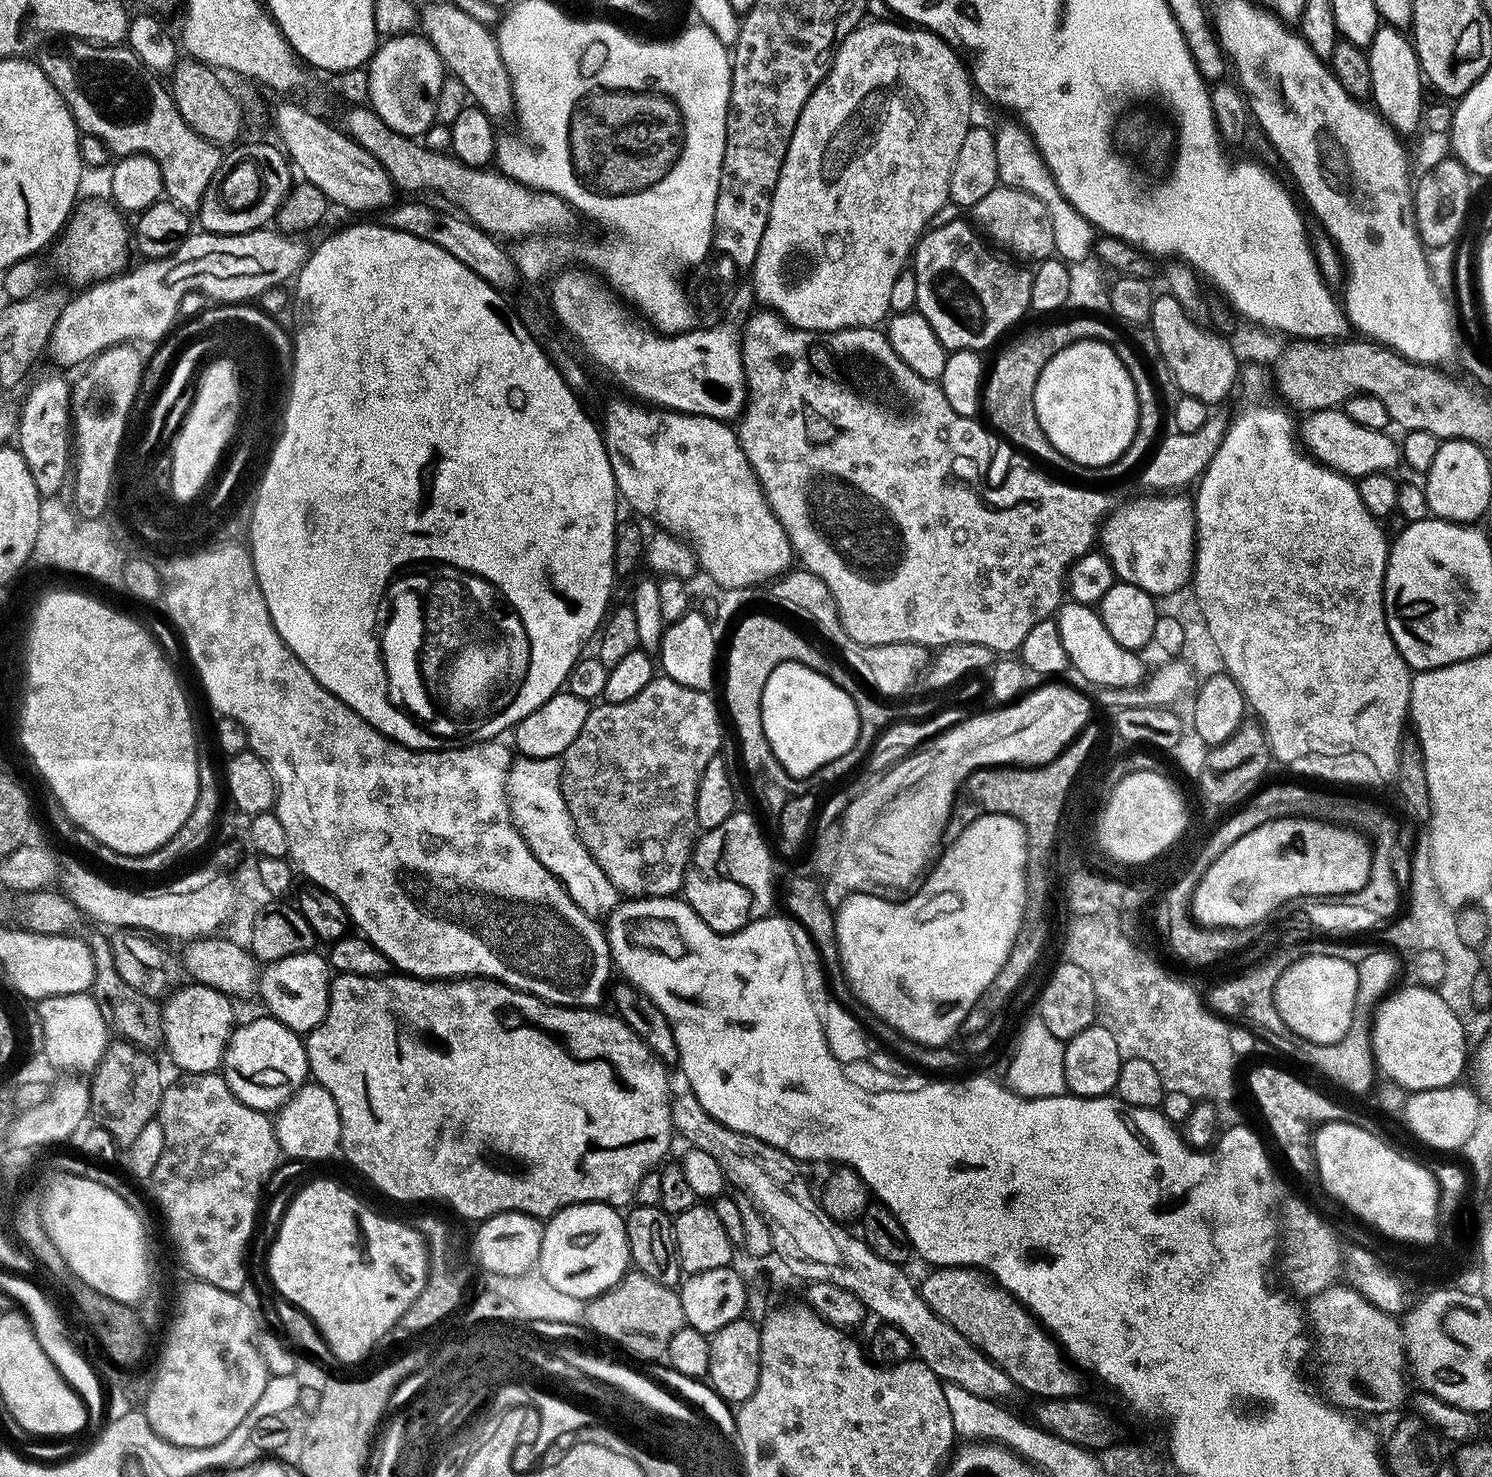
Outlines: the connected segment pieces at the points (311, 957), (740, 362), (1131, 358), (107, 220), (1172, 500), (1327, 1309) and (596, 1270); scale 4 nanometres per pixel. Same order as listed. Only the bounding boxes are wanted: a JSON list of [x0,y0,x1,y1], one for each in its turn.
[[259,951,334,1034],[553,280,755,428],[982,316,1166,480],[7,187,142,300],[1090,482,1202,600],[1306,1282,1409,1413],[538,1204,631,1302]]

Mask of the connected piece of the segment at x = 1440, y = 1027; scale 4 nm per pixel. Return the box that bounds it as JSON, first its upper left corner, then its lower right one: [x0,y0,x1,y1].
[1370,987,1470,1093]

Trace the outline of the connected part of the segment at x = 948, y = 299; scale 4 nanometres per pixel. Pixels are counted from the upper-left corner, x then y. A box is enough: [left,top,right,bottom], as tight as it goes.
[910,220,1029,350]

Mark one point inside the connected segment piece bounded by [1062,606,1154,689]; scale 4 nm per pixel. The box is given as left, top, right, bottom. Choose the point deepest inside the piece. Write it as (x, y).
(1089, 644)

